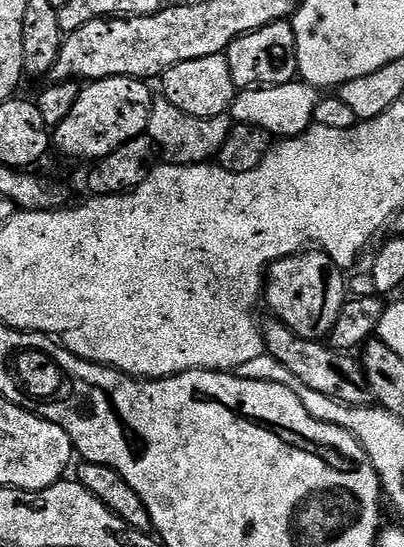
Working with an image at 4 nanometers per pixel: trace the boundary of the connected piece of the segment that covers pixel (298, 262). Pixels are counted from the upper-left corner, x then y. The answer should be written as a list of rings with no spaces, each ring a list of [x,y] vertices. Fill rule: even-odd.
[[[304,250],[293,256],[286,256],[277,260],[265,273],[265,304],[272,308],[274,319],[289,326],[301,338],[322,341],[330,337],[333,326],[341,314],[344,304],[349,299],[347,280],[344,269],[337,266],[337,262],[322,250]]]

